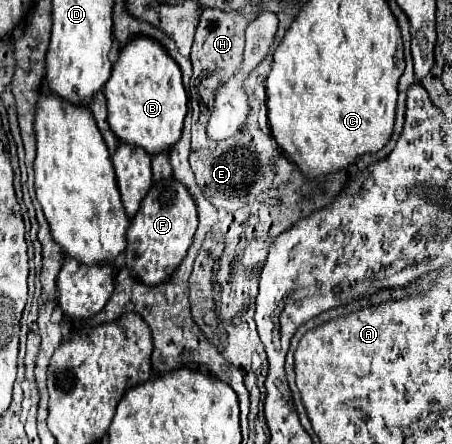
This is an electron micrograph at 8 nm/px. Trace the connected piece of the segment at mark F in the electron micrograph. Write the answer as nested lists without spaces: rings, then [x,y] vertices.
[[[173,176],[155,182],[147,196],[143,198],[139,212],[135,214],[127,230],[125,248],[127,268],[133,270],[143,284],[155,286],[165,282],[187,254],[195,230],[197,230],[197,210],[187,188]]]

